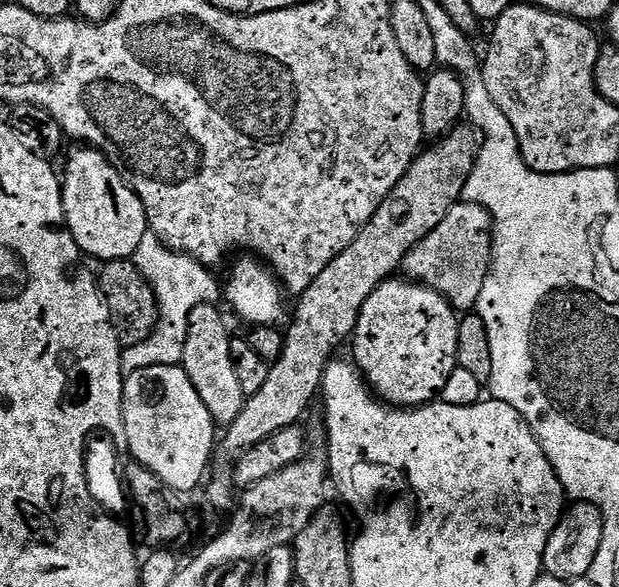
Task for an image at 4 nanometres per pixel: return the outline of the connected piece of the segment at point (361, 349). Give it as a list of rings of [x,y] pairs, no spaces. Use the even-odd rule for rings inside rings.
[[[409,279],[398,280],[386,281],[368,295],[354,328],[352,361],[385,404],[428,405],[441,394],[448,375],[458,368],[460,317],[435,289]]]

